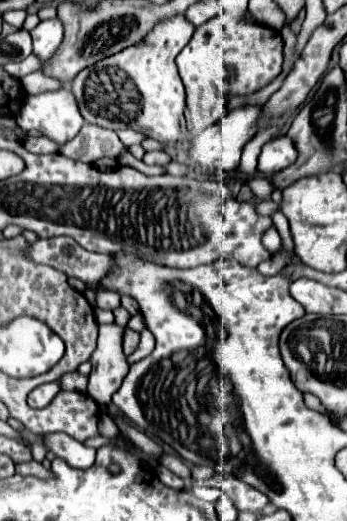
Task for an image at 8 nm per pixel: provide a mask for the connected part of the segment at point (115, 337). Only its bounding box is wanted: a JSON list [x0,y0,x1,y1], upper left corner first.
[86,323,128,405]

